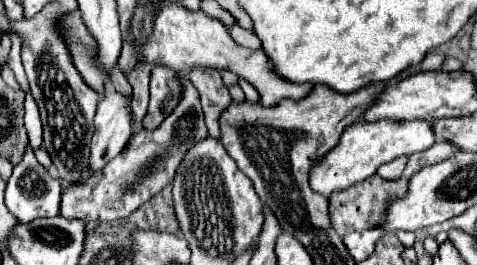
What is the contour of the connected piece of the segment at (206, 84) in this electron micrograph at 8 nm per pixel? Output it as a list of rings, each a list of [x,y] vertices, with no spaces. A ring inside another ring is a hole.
[[[191,70],[189,80],[201,94],[201,104],[203,104],[209,136],[215,140],[221,140],[219,118],[221,118],[223,110],[227,110],[233,102],[229,90],[223,86],[217,70]]]

